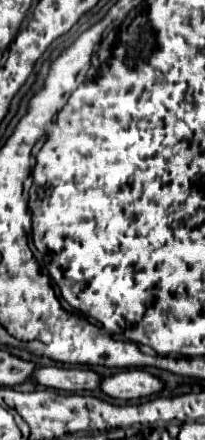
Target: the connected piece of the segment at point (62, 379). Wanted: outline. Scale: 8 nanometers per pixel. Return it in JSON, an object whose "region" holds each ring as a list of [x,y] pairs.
{"region":[[[40,367],[32,381],[66,391],[66,393],[80,393],[80,391],[94,391],[102,383],[102,375],[92,369],[68,369],[68,367]]]}

